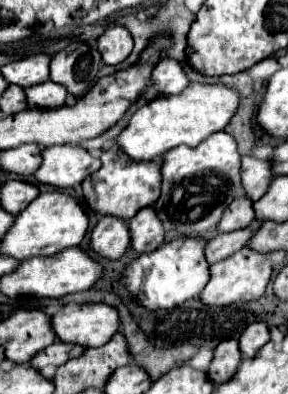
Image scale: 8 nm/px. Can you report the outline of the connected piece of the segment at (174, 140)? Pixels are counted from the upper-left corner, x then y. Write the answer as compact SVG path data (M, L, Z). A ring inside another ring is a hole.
M192 83L182 93L172 97L158 97L140 107L116 137L116 145L132 161L156 161L166 151L188 145L198 147L212 133L222 131L238 109L238 93L224 85Z

